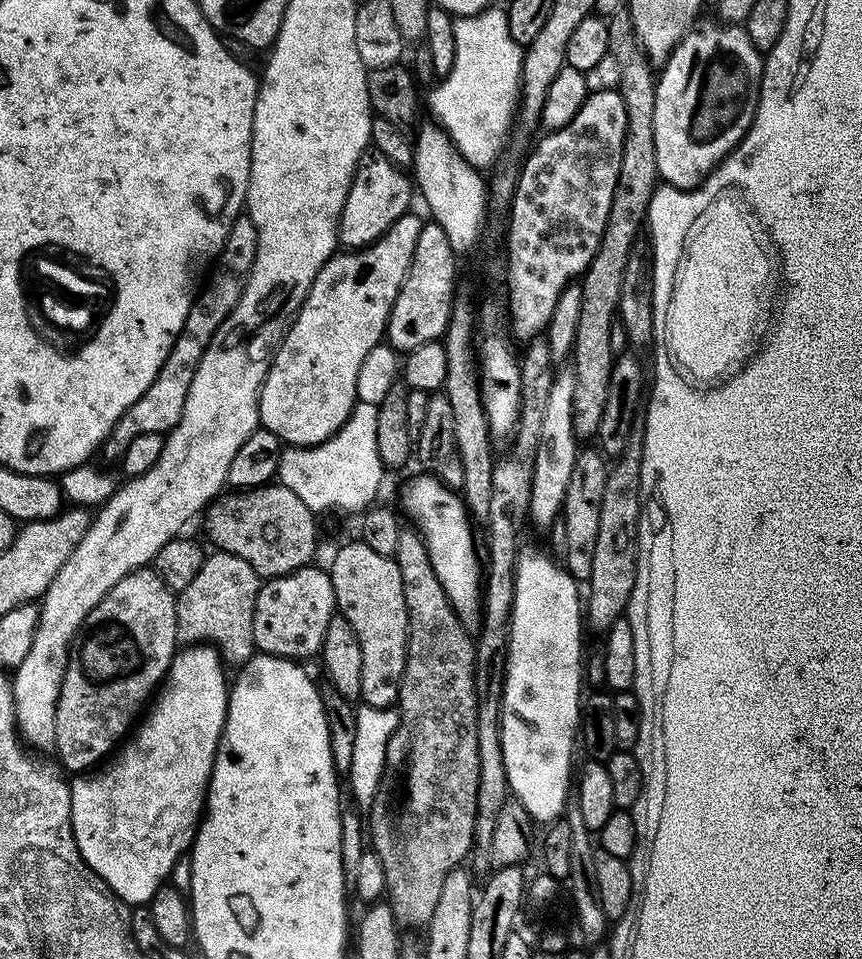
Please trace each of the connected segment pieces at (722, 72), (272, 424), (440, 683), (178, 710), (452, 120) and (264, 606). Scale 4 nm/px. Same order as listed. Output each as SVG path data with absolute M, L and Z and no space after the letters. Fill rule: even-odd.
M715 19L712 20L706 21L705 24L703 22L697 23L688 29L683 40L677 44L672 55L668 57L663 65L662 71L664 73L661 71L656 81L656 97L654 98L654 154L658 154L660 180L663 183L672 185L673 188L685 190L697 188L719 164L723 164L726 157L738 147L740 141L744 139L744 135L750 130L750 126L754 122L756 107L760 101L760 83L764 77L765 57L754 46L754 42L750 42L748 31L743 26L717 22Z
M406 214L386 230L379 240L367 248L340 250L331 256L314 278L310 294L296 319L280 341L269 365L264 385L260 388L260 424L266 430L278 434L285 445L308 448L326 442L346 423L352 408L358 403L358 369L366 354L385 339L388 315L394 306L394 298L410 270L414 258L414 246L418 234L422 234L425 221L413 214Z
M405 527L398 534L398 546L394 558L398 562L398 570L402 570L402 586L406 594L406 606L408 607L408 661L402 674L400 683L400 699L398 711L400 721L394 730L394 734L388 739L386 746L386 762L384 774L380 778L380 785L374 794L372 807L366 812L366 832L370 837L370 848L378 854L382 861L382 867L386 870L386 903L396 915L397 925L420 924L426 926L434 914L434 906L438 906L438 898L442 894L442 882L446 882L446 874L461 867L465 863L468 851L474 848L473 836L475 834L476 799L479 790L479 738L476 729L476 686L474 675L476 673L476 644L473 637L468 637L465 625L462 623L451 602L446 598L446 590L442 590L442 582L438 582L438 574L434 574L434 566L430 562L430 554L426 550L426 542L420 537L415 527Z
M207 643L181 647L176 655L172 657L172 664L168 667L168 675L164 677L158 691L155 693L146 715L139 721L135 731L127 737L123 747L111 757L111 760L113 759L112 764L105 763L99 770L77 775L71 781L72 836L76 840L80 857L103 878L105 884L108 885L108 889L119 900L124 901L129 906L146 906L152 901L154 894L171 877L174 866L191 849L192 841L196 838L196 830L200 827L202 813L206 807L206 793L208 779L212 777L212 763L216 760L216 748L220 745L220 735L224 729L224 719L228 713L230 680L229 677L224 677L224 671L226 671L226 665L221 660L219 652Z
M493 6L476 16L462 16L455 21L454 66L450 74L431 89L432 97L426 100L426 104L432 107L432 112L436 115L433 116L435 123L448 133L462 158L466 158L466 162L477 170L490 167L509 143L514 117L518 111L523 61L521 45L516 44L508 33L508 13L503 7Z
M317 566L299 568L298 570L294 570L285 576L273 576L265 579L263 583L261 583L260 589L258 590L258 598L254 602L254 634L252 635L252 642L257 653L266 656L280 656L284 660L295 660L297 662L304 662L304 659L306 659L307 656L315 657L317 653L319 653L322 642L326 638L326 626L330 626L330 618L337 615L337 610L331 575L329 575L325 569L323 572L322 569L316 567Z

